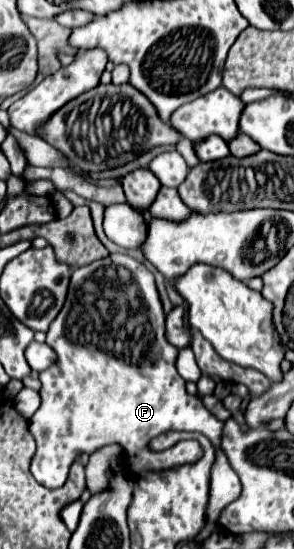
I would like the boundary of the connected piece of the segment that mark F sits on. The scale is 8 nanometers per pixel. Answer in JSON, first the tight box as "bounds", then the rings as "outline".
{"bounds":[30,253,242,525],"outline":[[[120,253],[108,255],[106,259],[94,261],[86,267],[74,269],[66,303],[60,315],[52,321],[46,333],[46,339],[48,339],[46,343],[56,351],[58,359],[54,367],[48,367],[38,377],[42,383],[40,387],[42,403],[30,419],[30,433],[34,435],[36,447],[38,447],[30,463],[30,471],[34,479],[48,489],[58,489],[66,483],[70,465],[82,453],[92,455],[94,451],[110,443],[118,443],[122,447],[122,455],[124,455],[122,463],[124,463],[124,469],[130,469],[128,471],[130,475],[126,475],[130,479],[138,479],[142,471],[166,471],[178,465],[192,464],[203,454],[196,440],[180,441],[162,452],[150,451],[148,443],[152,437],[158,437],[160,433],[166,433],[166,431],[198,431],[210,437],[216,449],[216,461],[210,473],[210,499],[206,505],[206,519],[212,525],[216,525],[218,511],[222,511],[226,503],[232,503],[240,495],[242,487],[238,483],[238,475],[234,475],[220,447],[224,421],[214,419],[214,415],[210,415],[210,411],[202,407],[202,401],[186,391],[184,387],[186,381],[176,371],[178,349],[170,345],[166,339],[164,311],[158,299],[152,273],[136,259],[128,255],[120,255]]]}

